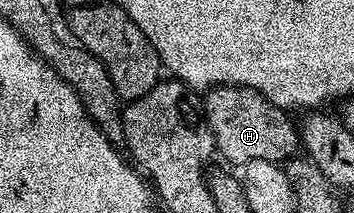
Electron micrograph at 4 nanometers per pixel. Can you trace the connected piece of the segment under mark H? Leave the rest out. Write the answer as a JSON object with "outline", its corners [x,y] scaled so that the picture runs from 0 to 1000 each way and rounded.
{"outline":[[[621,399],[582,423],[568,507],[596,601],[616,732],[655,756],[667,784],[715,746],[799,765],[836,732],[847,653],[836,582],[811,554],[819,549],[814,516],[782,507],[726,427],[686,418],[678,399]]]}

